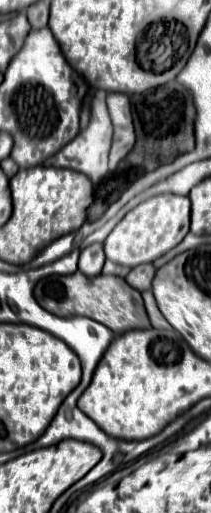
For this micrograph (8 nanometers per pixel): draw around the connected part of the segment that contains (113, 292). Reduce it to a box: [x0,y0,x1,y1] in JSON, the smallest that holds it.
[35,271,151,333]

